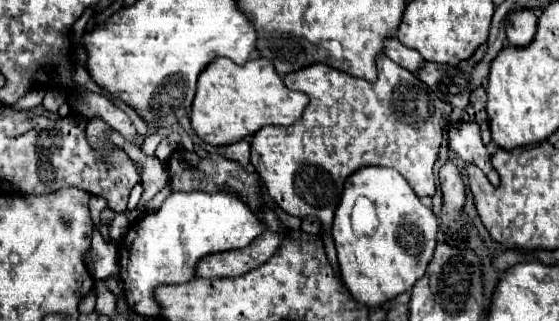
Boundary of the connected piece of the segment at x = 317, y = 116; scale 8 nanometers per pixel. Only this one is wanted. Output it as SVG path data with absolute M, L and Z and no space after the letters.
M386 55L380 57L378 79L374 83L350 77L330 65L314 63L302 71L284 75L284 85L302 91L308 95L310 103L304 109L300 120L289 127L268 125L262 127L252 137L250 163L258 171L262 183L268 189L268 195L290 215L306 217L314 215L320 223L330 229L334 211L342 197L344 181L360 167L366 165L386 165L396 169L414 189L418 197L432 197L436 191L432 167L440 153L440 143L444 135L446 121L452 113L452 107L440 99L408 69L390 61Z

